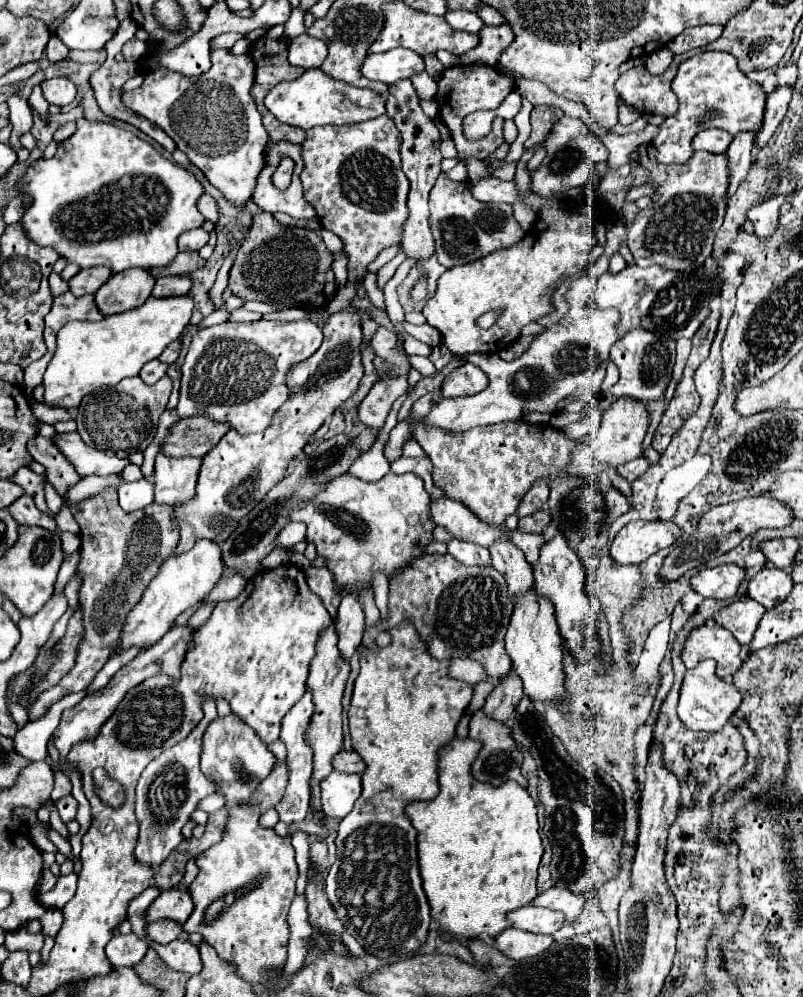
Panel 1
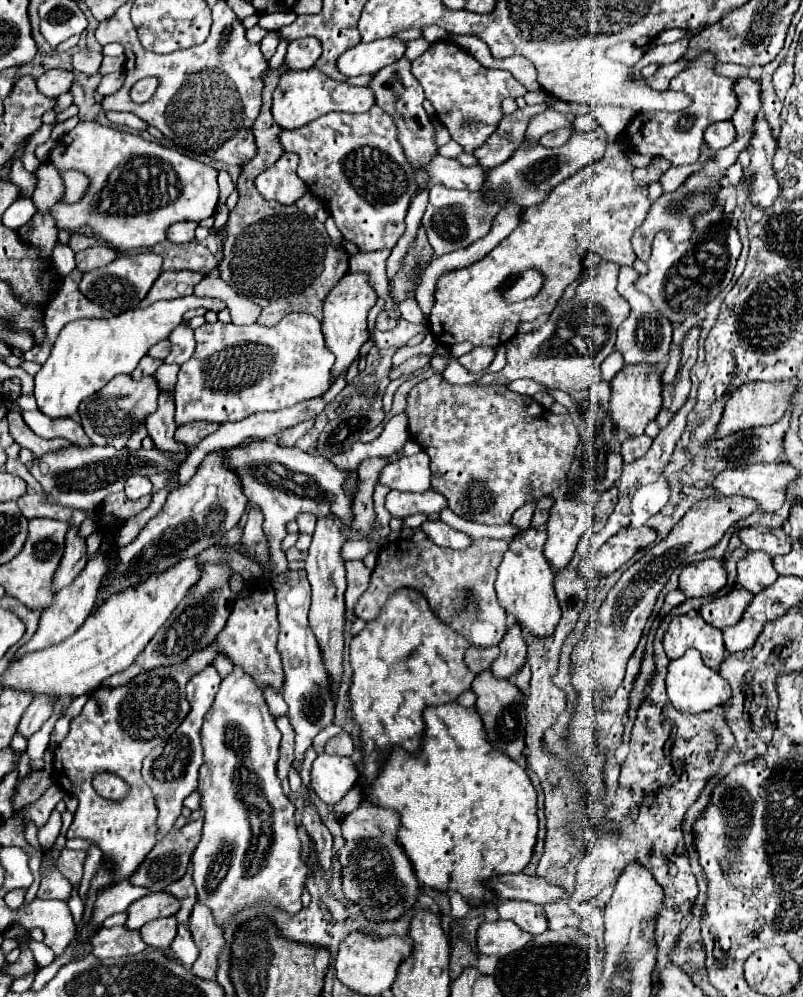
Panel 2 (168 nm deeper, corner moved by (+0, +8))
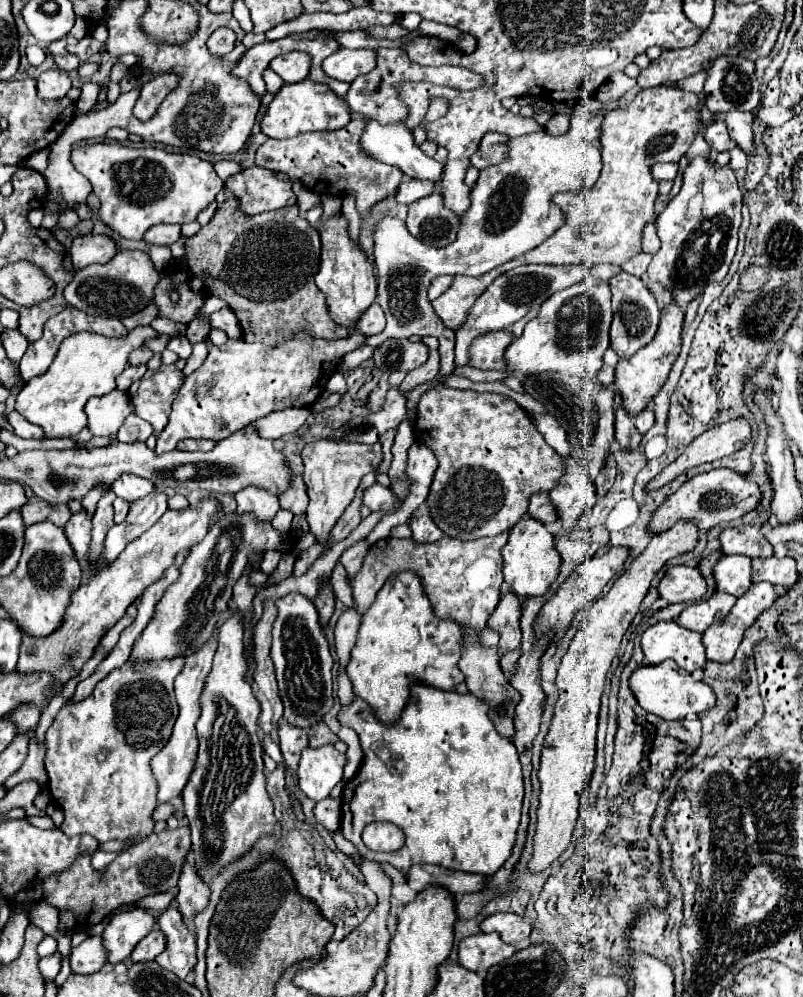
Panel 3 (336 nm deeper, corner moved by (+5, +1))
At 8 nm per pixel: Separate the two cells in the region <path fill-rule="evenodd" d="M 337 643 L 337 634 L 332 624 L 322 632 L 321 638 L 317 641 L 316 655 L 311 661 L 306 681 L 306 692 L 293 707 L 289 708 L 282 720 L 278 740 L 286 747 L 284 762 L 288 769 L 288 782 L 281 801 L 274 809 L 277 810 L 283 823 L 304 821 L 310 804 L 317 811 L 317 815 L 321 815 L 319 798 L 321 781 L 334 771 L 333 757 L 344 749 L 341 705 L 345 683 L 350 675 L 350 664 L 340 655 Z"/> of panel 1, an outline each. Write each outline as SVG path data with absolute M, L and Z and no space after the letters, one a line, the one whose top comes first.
M334 624L322 632L321 638L317 641L316 655L311 661L309 668L309 676L306 681L306 690L310 691L314 710L312 720L309 722L306 742L313 753L313 770L310 777L310 804L317 811L317 815L321 815L322 808L320 806L320 784L334 771L332 760L334 755L339 754L344 749L343 739L343 721L342 721L342 698L345 691L345 683L348 680L350 667L349 662L343 659L337 647L338 638L334 629Z
M306 690L306 692L302 694L301 699L298 699L297 703L289 708L289 711L282 720L280 737L278 740L282 741L286 747L286 759L284 759L284 762L288 769L288 782L281 801L277 803L274 809L277 810L280 821L287 824L304 821L303 819L306 818L306 815L308 815L307 812L309 811L313 753L312 748L309 748L306 742L306 734L309 722L312 720L313 710L312 696L310 695L310 691Z

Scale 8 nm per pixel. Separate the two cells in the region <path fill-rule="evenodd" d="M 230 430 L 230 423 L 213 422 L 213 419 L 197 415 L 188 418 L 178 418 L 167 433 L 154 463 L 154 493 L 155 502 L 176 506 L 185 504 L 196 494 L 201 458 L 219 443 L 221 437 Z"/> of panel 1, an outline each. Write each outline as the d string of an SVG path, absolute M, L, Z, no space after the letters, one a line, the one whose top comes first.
M202 415L178 418L163 439L159 452L175 459L182 457L201 459L229 430L230 423L213 422L213 419L202 418Z
M159 452L154 463L155 502L176 506L193 499L201 464L200 458L175 459Z

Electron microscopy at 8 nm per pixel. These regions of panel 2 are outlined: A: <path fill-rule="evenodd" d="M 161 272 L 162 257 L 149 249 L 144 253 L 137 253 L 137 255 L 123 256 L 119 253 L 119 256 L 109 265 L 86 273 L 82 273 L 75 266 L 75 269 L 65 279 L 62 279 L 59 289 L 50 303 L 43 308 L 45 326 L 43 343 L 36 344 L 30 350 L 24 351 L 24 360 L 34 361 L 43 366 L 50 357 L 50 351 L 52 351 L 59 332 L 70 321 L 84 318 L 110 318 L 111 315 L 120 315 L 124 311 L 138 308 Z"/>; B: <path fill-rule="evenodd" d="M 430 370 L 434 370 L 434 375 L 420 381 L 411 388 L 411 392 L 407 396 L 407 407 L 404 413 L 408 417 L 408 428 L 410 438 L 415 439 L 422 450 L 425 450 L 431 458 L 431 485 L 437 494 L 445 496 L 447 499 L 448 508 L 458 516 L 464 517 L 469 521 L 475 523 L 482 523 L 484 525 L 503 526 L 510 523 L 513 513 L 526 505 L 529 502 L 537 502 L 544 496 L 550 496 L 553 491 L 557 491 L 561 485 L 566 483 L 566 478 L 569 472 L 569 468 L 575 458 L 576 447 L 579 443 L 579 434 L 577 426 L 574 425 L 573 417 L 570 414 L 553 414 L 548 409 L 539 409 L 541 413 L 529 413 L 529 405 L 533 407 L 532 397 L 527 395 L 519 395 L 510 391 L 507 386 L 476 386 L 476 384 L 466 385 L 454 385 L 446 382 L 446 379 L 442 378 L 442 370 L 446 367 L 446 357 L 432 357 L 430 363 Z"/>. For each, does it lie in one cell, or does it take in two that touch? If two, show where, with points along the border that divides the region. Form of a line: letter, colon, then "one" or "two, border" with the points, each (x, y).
A: two, border (82, 273), (77, 284), (78, 289), (90, 300), (96, 302), (111, 314)
B: one

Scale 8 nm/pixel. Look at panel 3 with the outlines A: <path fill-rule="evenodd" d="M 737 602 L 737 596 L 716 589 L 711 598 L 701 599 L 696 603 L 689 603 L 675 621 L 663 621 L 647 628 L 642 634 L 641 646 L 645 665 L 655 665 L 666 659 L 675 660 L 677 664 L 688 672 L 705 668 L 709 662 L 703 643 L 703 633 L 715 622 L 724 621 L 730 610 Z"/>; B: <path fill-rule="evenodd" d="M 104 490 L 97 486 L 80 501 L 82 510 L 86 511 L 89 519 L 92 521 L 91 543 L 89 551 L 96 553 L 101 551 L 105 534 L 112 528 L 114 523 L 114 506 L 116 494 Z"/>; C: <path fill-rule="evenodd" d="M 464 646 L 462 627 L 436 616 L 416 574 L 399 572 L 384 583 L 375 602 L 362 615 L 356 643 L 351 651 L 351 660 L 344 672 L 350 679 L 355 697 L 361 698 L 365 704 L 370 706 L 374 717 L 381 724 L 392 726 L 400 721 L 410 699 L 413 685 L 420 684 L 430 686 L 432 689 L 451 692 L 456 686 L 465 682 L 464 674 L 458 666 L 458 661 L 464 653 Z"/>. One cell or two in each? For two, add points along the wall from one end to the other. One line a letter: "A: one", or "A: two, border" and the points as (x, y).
A: two, border (676, 620), (685, 627), (702, 633)
B: two, border (104, 493), (98, 499), (91, 519)
C: one

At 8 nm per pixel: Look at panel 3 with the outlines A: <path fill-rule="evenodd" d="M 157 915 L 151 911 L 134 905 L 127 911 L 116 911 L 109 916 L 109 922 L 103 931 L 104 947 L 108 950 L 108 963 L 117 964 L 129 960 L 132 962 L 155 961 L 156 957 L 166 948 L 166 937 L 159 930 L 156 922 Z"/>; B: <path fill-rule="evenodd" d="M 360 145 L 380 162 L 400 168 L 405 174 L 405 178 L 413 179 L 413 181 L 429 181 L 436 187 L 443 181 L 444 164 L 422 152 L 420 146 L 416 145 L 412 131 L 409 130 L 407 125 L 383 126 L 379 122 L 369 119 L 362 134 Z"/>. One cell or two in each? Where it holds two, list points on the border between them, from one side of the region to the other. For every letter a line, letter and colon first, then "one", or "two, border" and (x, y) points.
A: two, border (156, 925), (131, 950), (128, 959)
B: one

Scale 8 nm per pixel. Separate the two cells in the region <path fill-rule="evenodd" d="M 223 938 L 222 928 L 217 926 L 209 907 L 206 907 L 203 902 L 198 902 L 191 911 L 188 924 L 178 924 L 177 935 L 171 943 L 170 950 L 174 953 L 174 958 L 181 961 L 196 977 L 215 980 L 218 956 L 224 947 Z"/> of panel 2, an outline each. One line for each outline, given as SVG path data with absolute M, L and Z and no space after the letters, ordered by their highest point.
M203 902L195 903L187 926L199 950L197 960L191 966L193 975L215 980L218 956L224 947L222 928L217 926L213 913Z
M178 924L177 935L171 943L170 950L174 953L174 958L181 961L186 969L191 970L191 966L197 960L199 950L186 924Z

